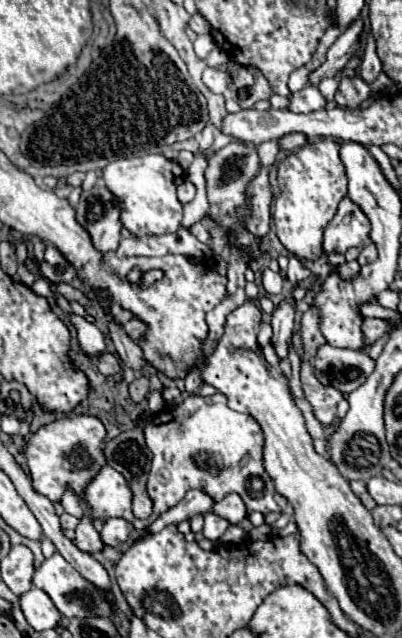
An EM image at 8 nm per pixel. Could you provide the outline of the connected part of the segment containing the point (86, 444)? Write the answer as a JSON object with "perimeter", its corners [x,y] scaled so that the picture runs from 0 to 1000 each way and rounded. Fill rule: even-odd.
{"perimeter":[[[169,649],[159,655],[100,668],[60,693],[60,718],[70,721],[80,765],[95,774],[114,777],[124,787],[149,787],[154,774],[174,768],[214,793],[209,768],[234,752],[234,746],[264,730],[259,687],[259,665],[224,649]]]}

